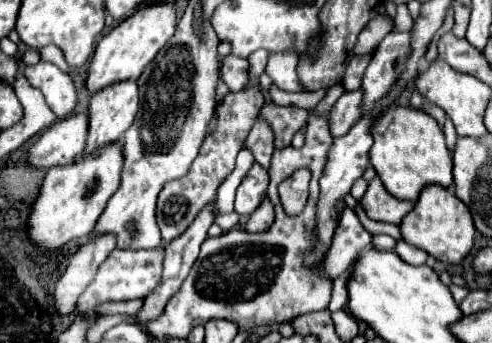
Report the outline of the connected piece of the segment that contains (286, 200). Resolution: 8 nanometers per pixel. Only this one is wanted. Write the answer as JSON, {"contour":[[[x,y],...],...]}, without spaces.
{"contour":[[[297,170],[297,174],[289,176],[287,182],[279,186],[279,198],[283,204],[283,210],[289,212],[289,216],[295,216],[303,210],[309,194],[309,170]]]}

